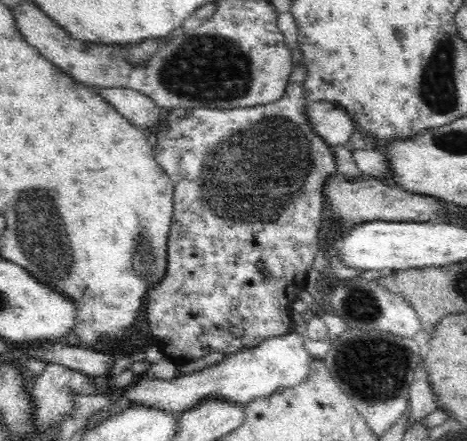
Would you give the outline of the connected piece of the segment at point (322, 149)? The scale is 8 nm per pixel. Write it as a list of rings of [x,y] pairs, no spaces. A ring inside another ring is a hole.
[[[295,65],[285,94],[280,101],[273,104],[237,109],[173,109],[169,111],[166,124],[163,122],[156,132],[157,141],[153,146],[153,157],[175,184],[174,212],[169,232],[167,271],[158,284],[147,290],[145,311],[150,325],[150,334],[155,337],[159,350],[178,363],[207,357],[213,351],[222,351],[228,356],[239,352],[239,349],[243,347],[256,346],[268,337],[282,336],[292,331],[292,304],[295,299],[298,299],[297,295],[305,290],[309,269],[320,263],[319,225],[323,219],[326,219],[323,213],[325,209],[325,192],[323,191],[325,191],[327,179],[338,173],[330,145],[311,128],[305,112],[305,107],[309,105],[303,88],[307,73],[305,65]],[[263,270],[269,272],[267,279],[262,278]],[[235,326],[243,328],[245,335],[234,338],[229,329]]]

